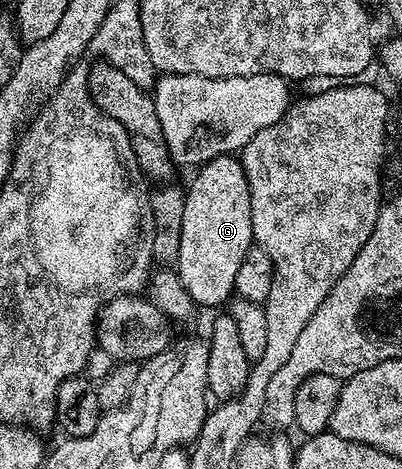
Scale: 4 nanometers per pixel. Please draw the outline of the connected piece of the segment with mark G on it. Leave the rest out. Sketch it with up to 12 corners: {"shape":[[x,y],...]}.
{"shape":[[211,158],[186,186],[174,271],[223,307],[254,244],[243,161]]}

